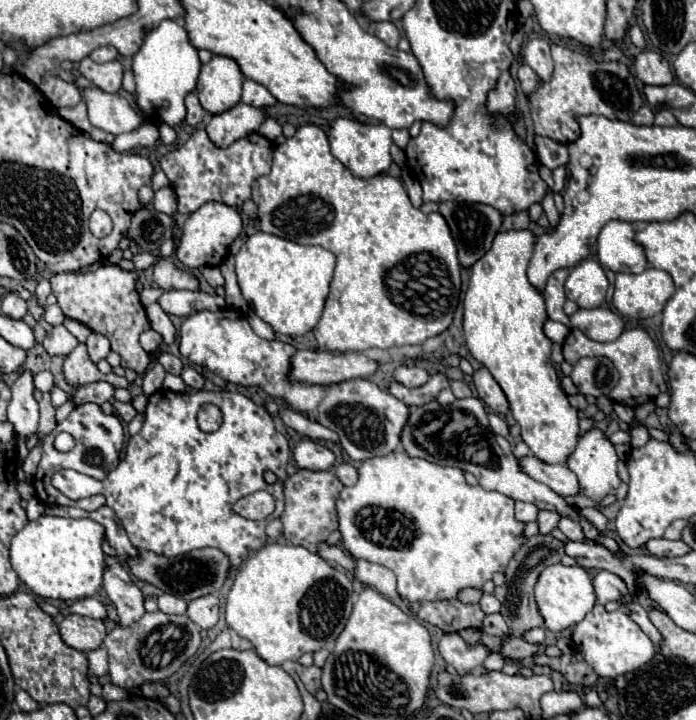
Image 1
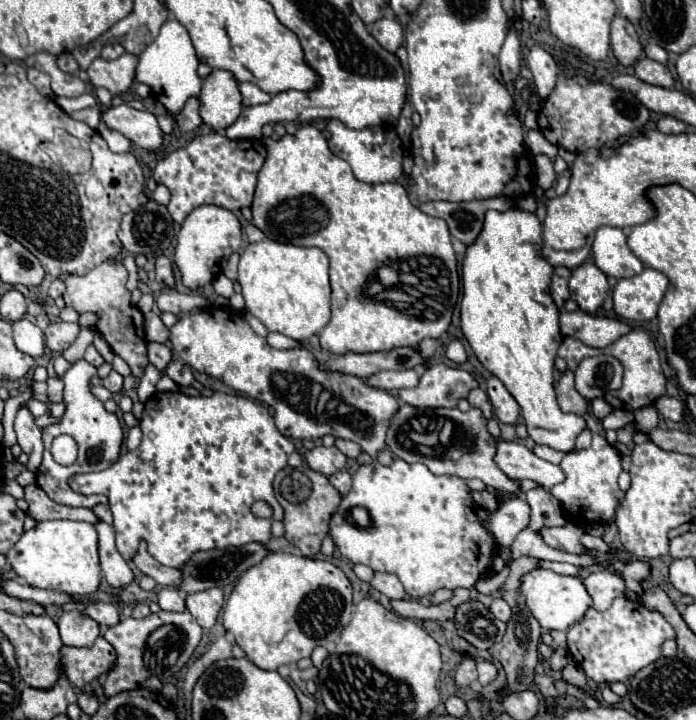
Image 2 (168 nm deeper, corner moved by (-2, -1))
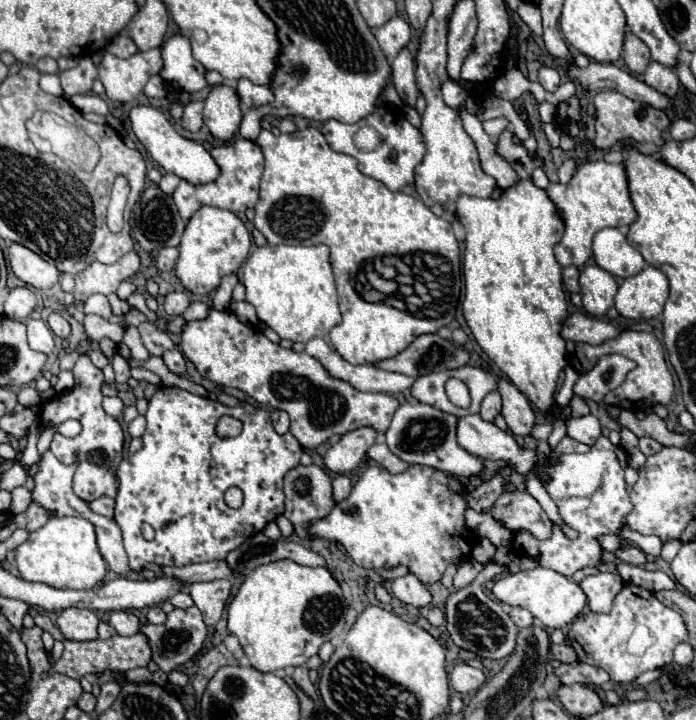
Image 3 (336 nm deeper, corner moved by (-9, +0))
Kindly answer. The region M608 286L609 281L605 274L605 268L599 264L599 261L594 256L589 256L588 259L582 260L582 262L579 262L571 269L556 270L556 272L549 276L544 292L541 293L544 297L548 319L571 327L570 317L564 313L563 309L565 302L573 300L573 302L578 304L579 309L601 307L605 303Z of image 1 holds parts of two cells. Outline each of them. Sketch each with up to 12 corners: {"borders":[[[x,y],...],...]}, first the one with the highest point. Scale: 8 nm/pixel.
{"borders":[[[594,256],[570,269],[565,296],[579,309],[603,306],[609,281]],[[570,269],[549,276],[542,296],[549,320],[570,325],[564,313]]]}

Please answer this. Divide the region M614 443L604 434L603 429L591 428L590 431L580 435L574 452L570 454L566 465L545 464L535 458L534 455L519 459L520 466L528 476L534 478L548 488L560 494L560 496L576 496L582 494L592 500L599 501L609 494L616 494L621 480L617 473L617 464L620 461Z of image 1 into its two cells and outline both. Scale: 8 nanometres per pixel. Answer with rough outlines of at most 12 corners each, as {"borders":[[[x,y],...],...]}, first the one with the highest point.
{"borders":[[[603,429],[580,435],[566,466],[580,493],[599,501],[621,480]],[[534,455],[520,466],[560,496],[580,493],[577,476],[566,465],[545,464]]]}

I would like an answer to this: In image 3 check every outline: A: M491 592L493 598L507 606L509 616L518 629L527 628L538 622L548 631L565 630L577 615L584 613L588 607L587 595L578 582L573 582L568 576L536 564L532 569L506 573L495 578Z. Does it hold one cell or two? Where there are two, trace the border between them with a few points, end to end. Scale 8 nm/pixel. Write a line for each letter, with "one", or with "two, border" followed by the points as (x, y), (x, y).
A: two, border (507, 607), (520, 605), (531, 614), (535, 621)

